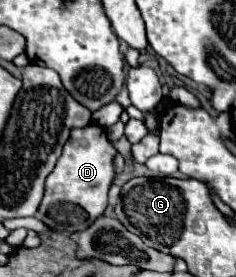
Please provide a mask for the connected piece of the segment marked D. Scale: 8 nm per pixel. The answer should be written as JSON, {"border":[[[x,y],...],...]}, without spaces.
{"border":[[[92,123],[86,129],[74,129],[70,139],[64,145],[64,151],[46,179],[44,199],[38,207],[36,219],[40,219],[46,227],[62,233],[78,233],[84,231],[98,219],[108,203],[108,189],[116,177],[114,145],[106,137],[106,129]]]}

